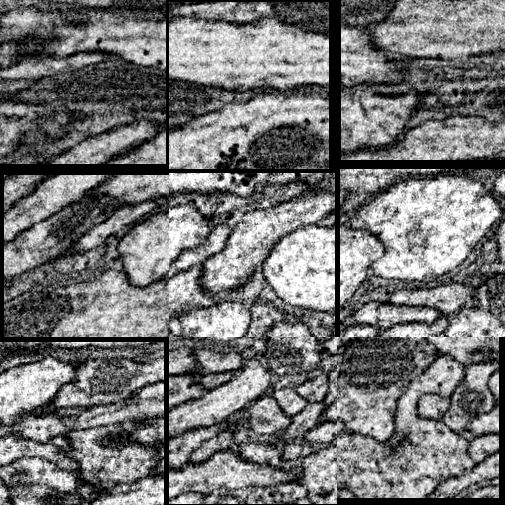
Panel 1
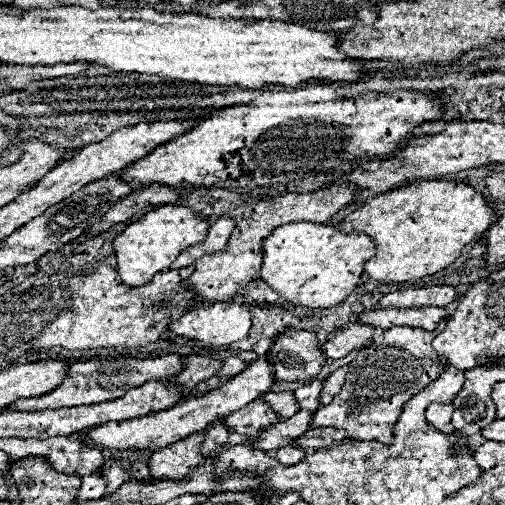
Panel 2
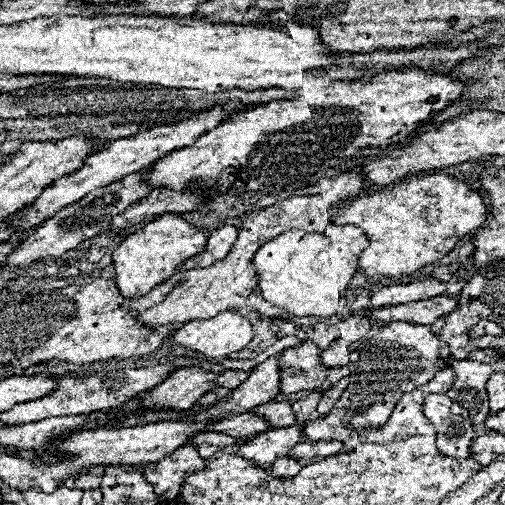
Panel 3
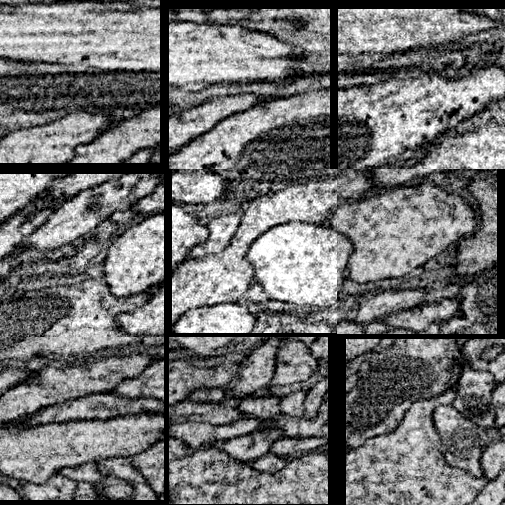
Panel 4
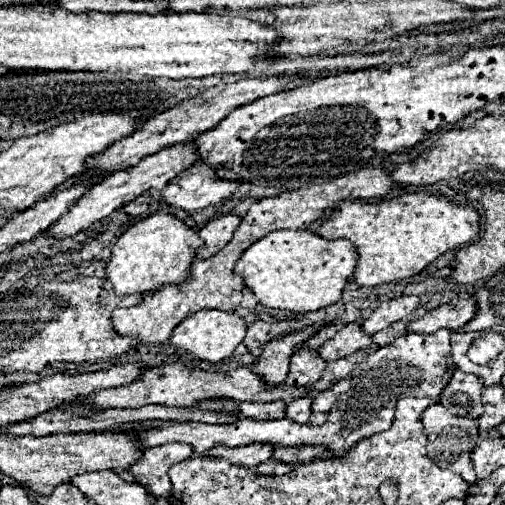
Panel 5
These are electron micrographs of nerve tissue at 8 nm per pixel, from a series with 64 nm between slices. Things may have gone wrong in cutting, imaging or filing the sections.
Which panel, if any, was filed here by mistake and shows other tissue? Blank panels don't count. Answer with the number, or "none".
none

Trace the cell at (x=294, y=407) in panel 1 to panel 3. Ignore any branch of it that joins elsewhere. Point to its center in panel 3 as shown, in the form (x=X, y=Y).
(x=279, y=414)

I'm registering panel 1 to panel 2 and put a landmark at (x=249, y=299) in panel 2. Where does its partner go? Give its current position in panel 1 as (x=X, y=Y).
(x=247, y=303)

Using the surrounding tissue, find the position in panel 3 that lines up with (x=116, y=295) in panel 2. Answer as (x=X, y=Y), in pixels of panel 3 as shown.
(x=117, y=303)

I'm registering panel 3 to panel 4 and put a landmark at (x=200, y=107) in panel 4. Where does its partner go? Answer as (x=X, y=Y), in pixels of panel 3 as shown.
(x=208, y=106)

